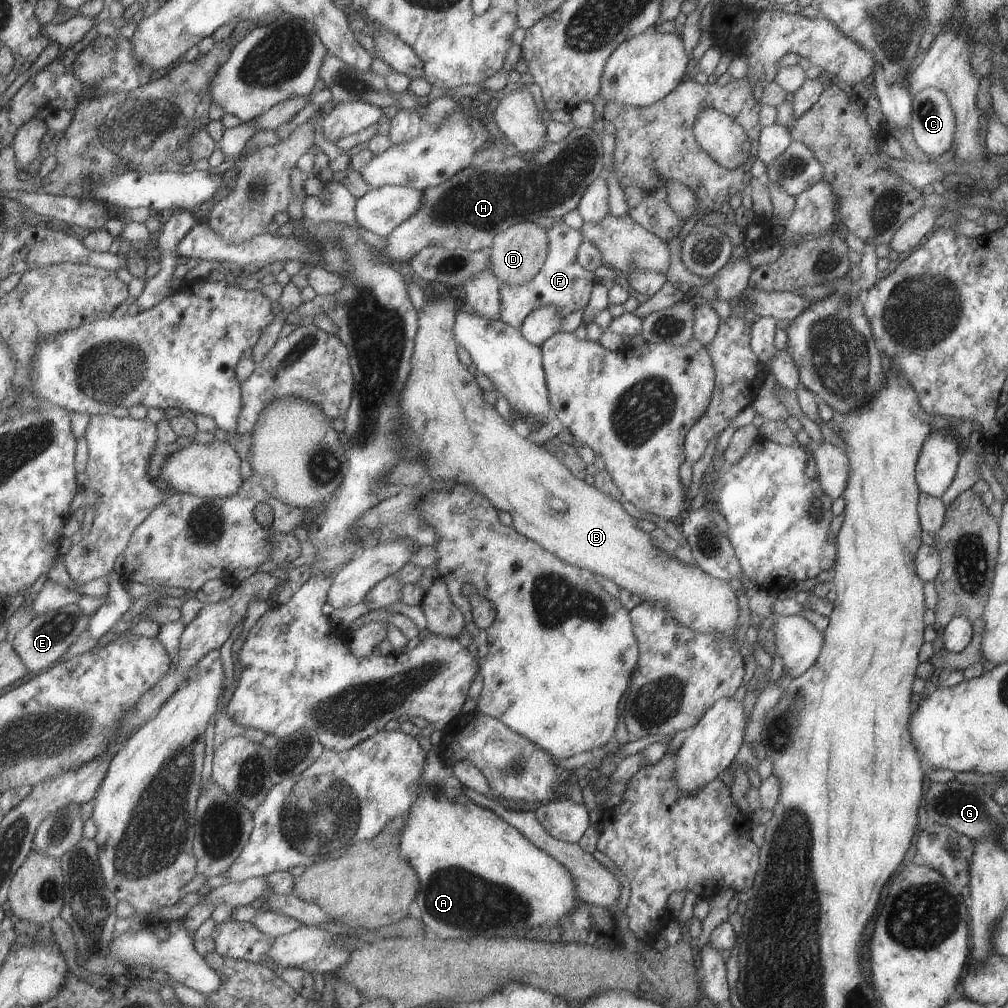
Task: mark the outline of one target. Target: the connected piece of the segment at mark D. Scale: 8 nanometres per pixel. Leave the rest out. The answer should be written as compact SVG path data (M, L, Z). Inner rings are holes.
M520 222L507 227L493 237L487 249L488 264L495 278L510 285L527 284L543 266L547 251L548 238L545 230L532 222Z

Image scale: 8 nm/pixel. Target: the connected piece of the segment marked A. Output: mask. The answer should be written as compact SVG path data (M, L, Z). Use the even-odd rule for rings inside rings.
M433 746L426 752L418 793L404 816L398 842L400 855L418 878L414 901L427 932L437 939L517 936L519 929L563 920L579 901L569 873L556 860L533 846L516 828L468 799L451 766L441 760L439 752L439 747Z

